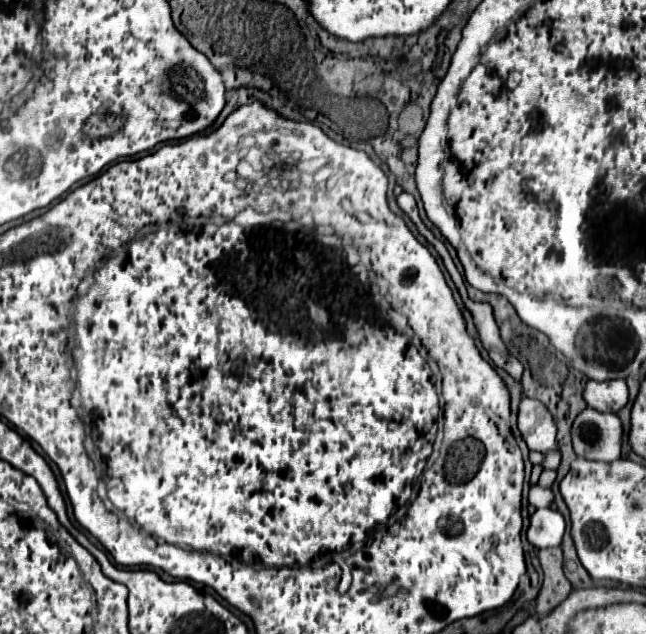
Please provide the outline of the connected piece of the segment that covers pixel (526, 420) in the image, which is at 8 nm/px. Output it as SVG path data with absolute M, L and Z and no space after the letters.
M524 398L518 410L518 428L528 444L530 450L538 452L550 452L558 450L558 426L540 400Z

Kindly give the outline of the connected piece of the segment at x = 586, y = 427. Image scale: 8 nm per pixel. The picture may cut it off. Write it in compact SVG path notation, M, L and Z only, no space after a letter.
M586 408L572 424L572 444L578 456L614 462L622 452L622 422L618 414Z

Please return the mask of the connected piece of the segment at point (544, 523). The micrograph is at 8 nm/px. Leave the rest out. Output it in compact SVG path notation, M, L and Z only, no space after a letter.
M540 508L532 514L526 536L536 548L554 548L562 546L564 532L566 532L564 516L558 510Z

